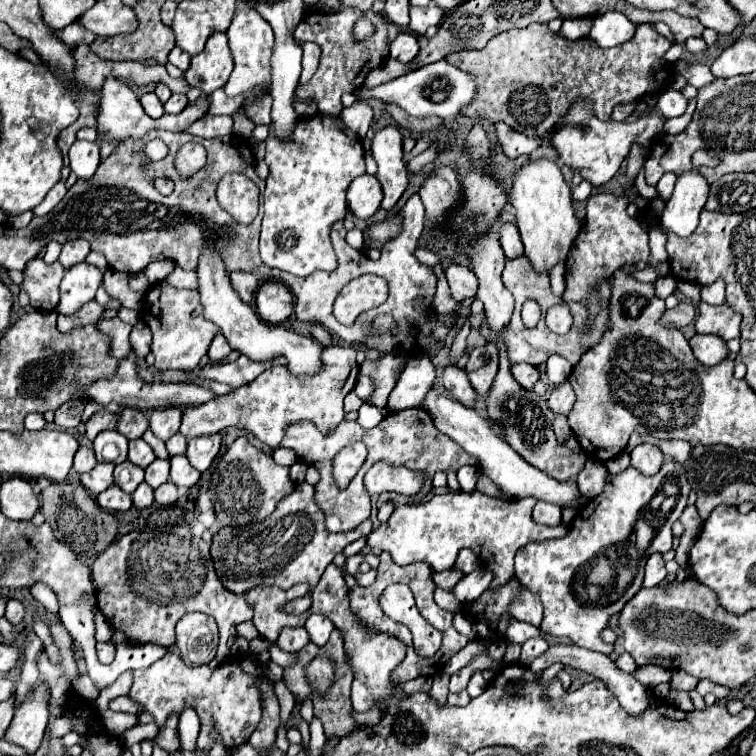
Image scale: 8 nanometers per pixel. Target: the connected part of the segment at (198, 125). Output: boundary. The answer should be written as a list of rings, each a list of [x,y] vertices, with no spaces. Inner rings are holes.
[[[202,117],[198,119],[194,125],[190,125],[186,129],[186,133],[192,133],[192,135],[200,135],[200,137],[216,137],[218,131],[220,135],[226,135],[232,131],[232,125],[234,125],[234,117]],[[222,129],[228,129],[226,133],[222,133]]]

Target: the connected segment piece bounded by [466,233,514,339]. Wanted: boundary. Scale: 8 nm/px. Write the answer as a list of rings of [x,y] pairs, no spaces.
[[[488,233],[488,235],[472,241],[472,245],[466,247],[466,253],[474,255],[472,257],[472,271],[476,273],[478,285],[480,285],[476,297],[484,303],[486,323],[488,323],[488,327],[492,331],[492,339],[494,339],[494,335],[500,335],[500,331],[504,331],[504,327],[508,325],[508,319],[512,317],[512,311],[514,311],[514,299],[508,293],[508,289],[502,285],[502,279],[500,279],[506,257],[504,257],[504,251],[502,251],[502,247],[498,243],[498,237],[494,233]]]

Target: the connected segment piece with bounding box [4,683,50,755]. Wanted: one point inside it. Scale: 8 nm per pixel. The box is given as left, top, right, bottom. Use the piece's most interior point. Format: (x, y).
(27, 727)

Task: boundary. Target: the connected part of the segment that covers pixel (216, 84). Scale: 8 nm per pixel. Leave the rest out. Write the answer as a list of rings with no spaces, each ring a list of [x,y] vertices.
[[[214,33],[204,51],[192,57],[192,65],[184,73],[184,79],[190,87],[198,87],[202,93],[210,95],[212,91],[226,85],[232,73],[232,53],[228,51],[226,33]]]

